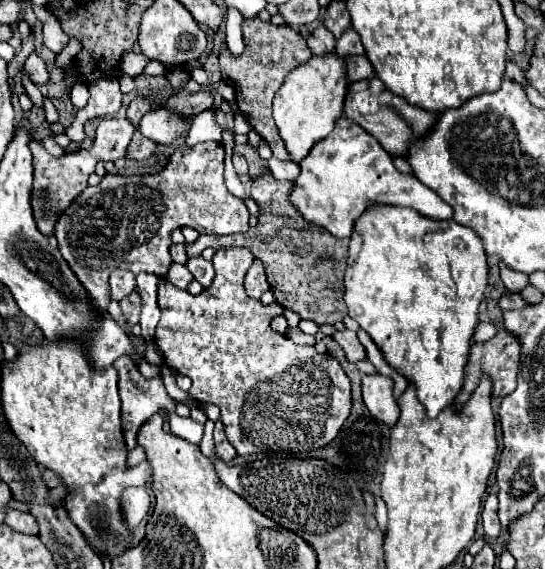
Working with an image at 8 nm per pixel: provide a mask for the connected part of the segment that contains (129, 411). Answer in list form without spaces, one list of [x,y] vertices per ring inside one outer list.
[[[129,356],[117,358],[117,362],[113,362],[113,366],[119,372],[119,396],[121,399],[121,428],[123,428],[123,438],[125,438],[125,446],[129,450],[133,450],[137,446],[137,430],[141,428],[141,424],[145,420],[149,420],[161,408],[173,412],[177,404],[165,392],[161,374],[153,378],[153,380],[145,380]]]

